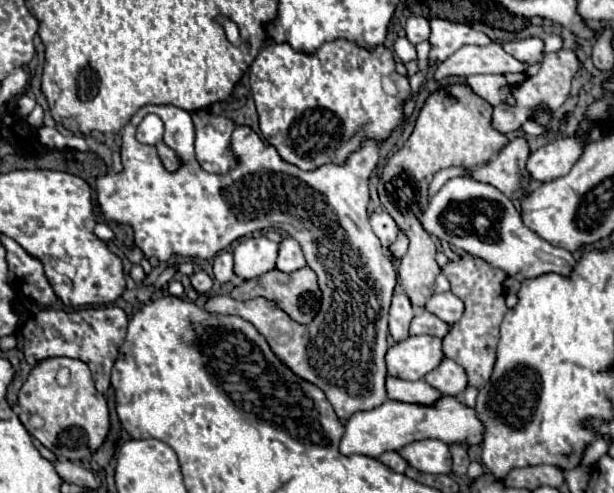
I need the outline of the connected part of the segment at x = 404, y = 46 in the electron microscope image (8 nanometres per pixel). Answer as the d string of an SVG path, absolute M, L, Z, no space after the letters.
M405 37L397 39L397 43L395 43L395 55L397 55L403 63L407 63L407 61L415 61L415 59L417 59L415 47L413 47Z

